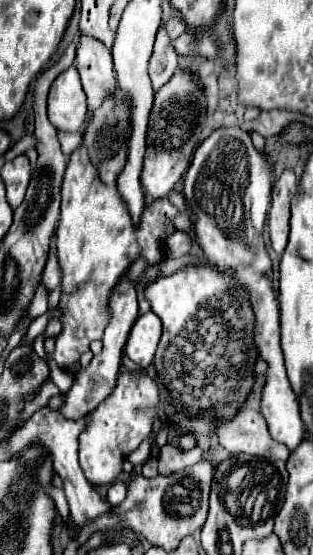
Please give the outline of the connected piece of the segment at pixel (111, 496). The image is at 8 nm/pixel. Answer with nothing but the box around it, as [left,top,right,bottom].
[108,480,126,506]

